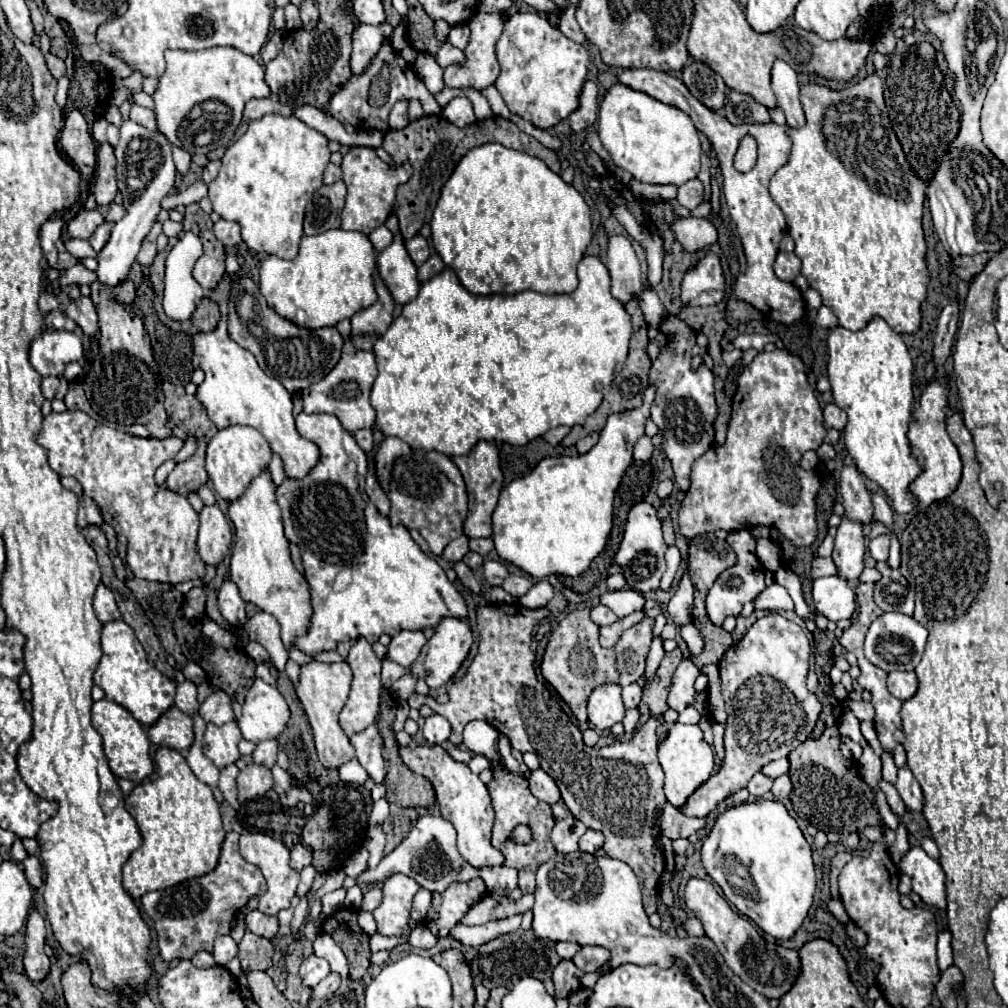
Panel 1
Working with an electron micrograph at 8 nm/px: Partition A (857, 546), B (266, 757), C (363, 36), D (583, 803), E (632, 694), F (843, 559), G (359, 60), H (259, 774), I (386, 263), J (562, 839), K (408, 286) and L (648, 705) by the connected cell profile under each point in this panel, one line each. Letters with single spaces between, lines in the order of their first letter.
A F
B
C G
D
E
H
I K
J
L

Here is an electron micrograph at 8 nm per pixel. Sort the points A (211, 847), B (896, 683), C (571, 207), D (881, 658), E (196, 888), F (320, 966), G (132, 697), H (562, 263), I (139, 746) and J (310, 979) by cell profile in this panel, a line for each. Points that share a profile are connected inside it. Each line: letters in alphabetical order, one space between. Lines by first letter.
A
B
C H
D
E
F J
G
I

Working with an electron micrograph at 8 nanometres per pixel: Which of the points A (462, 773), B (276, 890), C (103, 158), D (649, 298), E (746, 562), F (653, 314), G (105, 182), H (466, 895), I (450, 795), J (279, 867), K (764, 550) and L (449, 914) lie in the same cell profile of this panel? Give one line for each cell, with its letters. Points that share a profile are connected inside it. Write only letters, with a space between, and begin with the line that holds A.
A I
B J
C G
D F
E
H L
K

